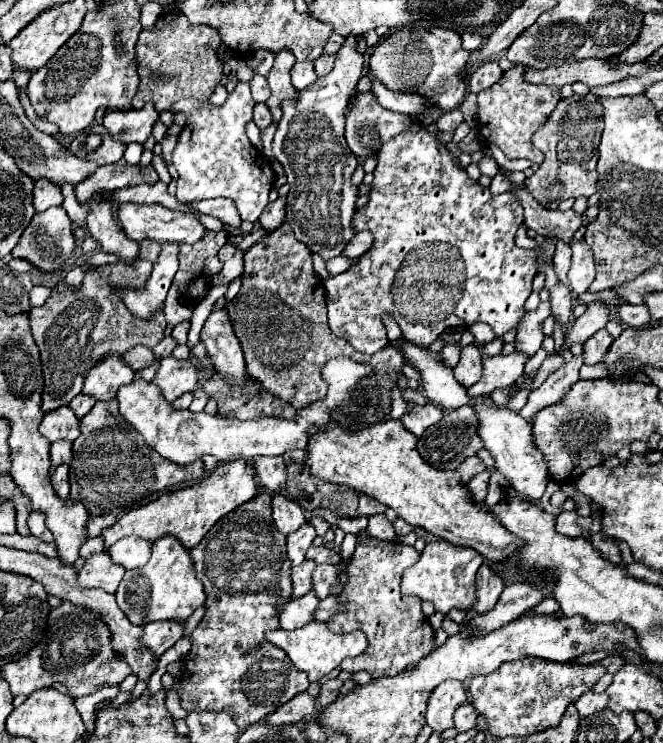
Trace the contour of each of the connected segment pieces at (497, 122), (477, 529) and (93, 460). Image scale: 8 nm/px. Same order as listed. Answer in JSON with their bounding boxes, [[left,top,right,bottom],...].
[[478,66,560,166],[306,420,524,568],[70,400,204,518]]

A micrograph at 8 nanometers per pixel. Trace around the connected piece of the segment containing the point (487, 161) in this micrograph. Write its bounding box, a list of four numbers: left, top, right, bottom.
[480,156,498,178]

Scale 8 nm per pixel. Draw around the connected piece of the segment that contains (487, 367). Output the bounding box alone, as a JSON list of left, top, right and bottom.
[468,352,530,396]

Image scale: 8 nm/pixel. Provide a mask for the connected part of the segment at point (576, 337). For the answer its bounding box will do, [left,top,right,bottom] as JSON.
[564,302,614,348]

